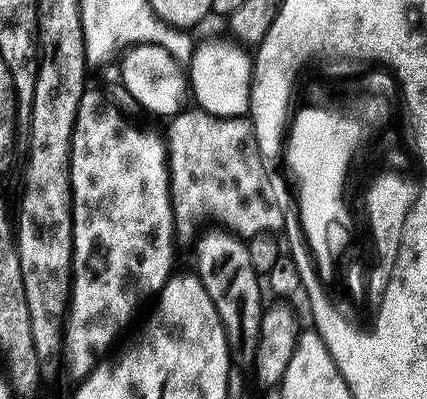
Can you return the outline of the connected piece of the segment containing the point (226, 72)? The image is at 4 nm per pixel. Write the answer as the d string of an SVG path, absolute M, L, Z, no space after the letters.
M198 42L193 48L192 59L187 63L187 83L191 88L192 98L193 95L197 98L196 106L221 119L235 119L248 112L249 89L253 77L250 56L248 59L241 52L244 50L240 46L229 43Z

